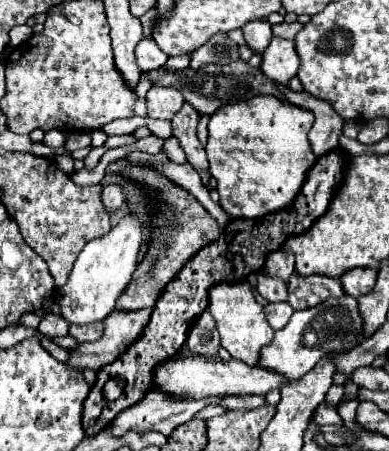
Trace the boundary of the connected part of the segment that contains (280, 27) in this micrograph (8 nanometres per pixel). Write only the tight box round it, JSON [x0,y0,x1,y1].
[272,21,302,39]

